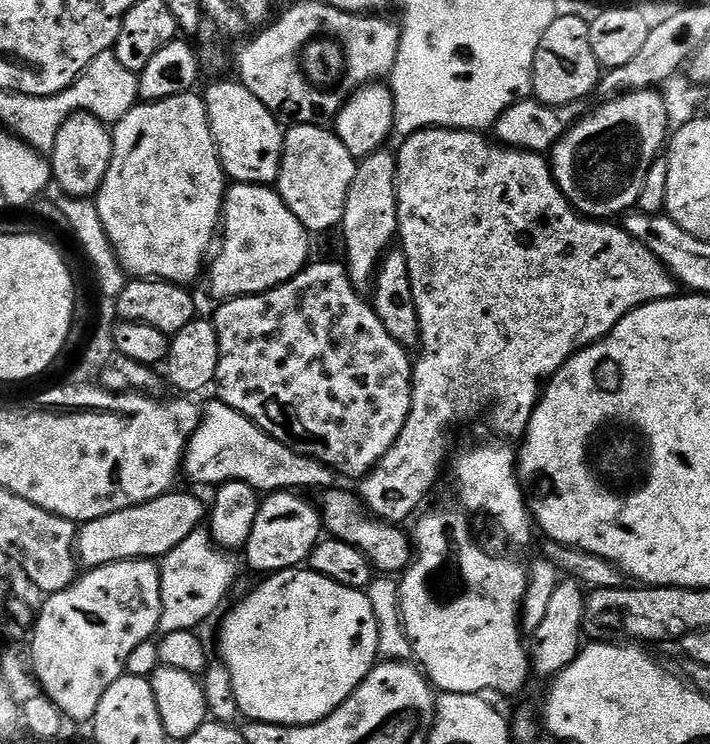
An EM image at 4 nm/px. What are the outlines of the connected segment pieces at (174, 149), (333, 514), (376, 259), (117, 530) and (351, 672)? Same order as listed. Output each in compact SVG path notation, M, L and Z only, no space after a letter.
M195 91L187 92L174 98L165 100L154 100L151 102L137 103L127 114L111 129L112 133L112 157L110 166L106 170L106 178L102 182L99 192L94 199L98 218L102 220L102 226L112 243L114 254L120 265L124 267L125 273L136 278L151 278L153 280L168 280L171 284L182 284L192 286L196 279L201 279L206 268L206 257L209 255L208 247L213 244L218 236L218 229L222 224L222 213L224 211L224 194L226 191L226 177L224 167L220 164L220 155L216 152L216 143L212 137L212 131L208 125L208 115L204 105L203 95Z
M343 487L329 488L318 500L320 519L323 527L330 530L333 537L356 547L365 555L373 569L380 574L403 573L414 560L414 544L403 531L403 527L387 524L385 520L377 520L367 508L364 507L359 495L355 491L343 492Z
M381 150L363 157L357 163L354 182L350 182L350 194L346 194L342 225L345 256L343 259L346 261L350 282L357 290L367 289L373 283L385 252L393 247L397 239L397 226L396 157L391 151L388 153L388 150Z
M173 490L154 498L145 504L130 506L102 518L85 520L79 525L76 533L76 554L79 563L85 569L101 568L110 562L123 560L156 560L178 542L190 538L205 523L206 504L188 492Z
M308 566L298 568L287 568L281 572L273 572L265 575L264 580L245 600L240 600L232 609L229 607L223 613L224 621L220 624L220 656L219 659L230 672L230 682L234 684L234 698L238 698L241 717L249 721L257 720L267 724L285 724L287 728L301 728L303 724L317 724L319 720L324 720L350 694L354 694L356 687L370 675L372 669L378 663L380 651L378 650L378 618L374 618L374 606L370 602L367 591L358 588L348 588L340 585L318 572L313 572Z

